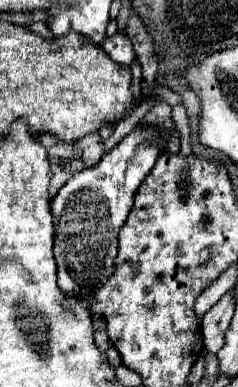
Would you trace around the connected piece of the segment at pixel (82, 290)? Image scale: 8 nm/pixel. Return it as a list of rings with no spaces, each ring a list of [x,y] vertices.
[[[137,127],[131,131],[127,137],[123,137],[113,151],[109,151],[95,167],[87,171],[79,171],[71,183],[63,185],[63,191],[51,201],[51,213],[53,213],[53,225],[55,225],[55,261],[57,261],[57,271],[59,271],[59,289],[67,295],[73,297],[83,297],[91,295],[95,289],[113,275],[115,271],[115,257],[117,257],[117,235],[119,229],[125,225],[125,219],[133,207],[133,195],[145,175],[151,171],[155,165],[157,157],[163,151],[163,137],[155,127]]]

